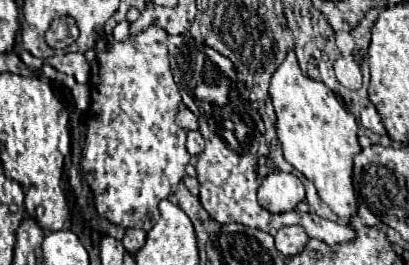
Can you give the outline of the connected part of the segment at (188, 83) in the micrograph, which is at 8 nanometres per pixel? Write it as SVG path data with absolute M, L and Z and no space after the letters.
M170 36L170 66L174 80L178 84L182 102L198 114L200 134L206 140L206 148L202 154L192 158L192 164L200 178L200 204L204 210L220 224L240 222L250 228L260 228L268 234L276 234L282 226L298 224L306 230L310 238L318 238L326 244L350 242L354 238L354 230L346 224L336 224L324 220L316 214L300 214L296 210L272 214L264 210L256 200L256 190L260 186L258 178L258 140L256 140L256 124L252 120L250 92L236 78L236 70L228 58L212 50L210 46L196 42L190 36Z

